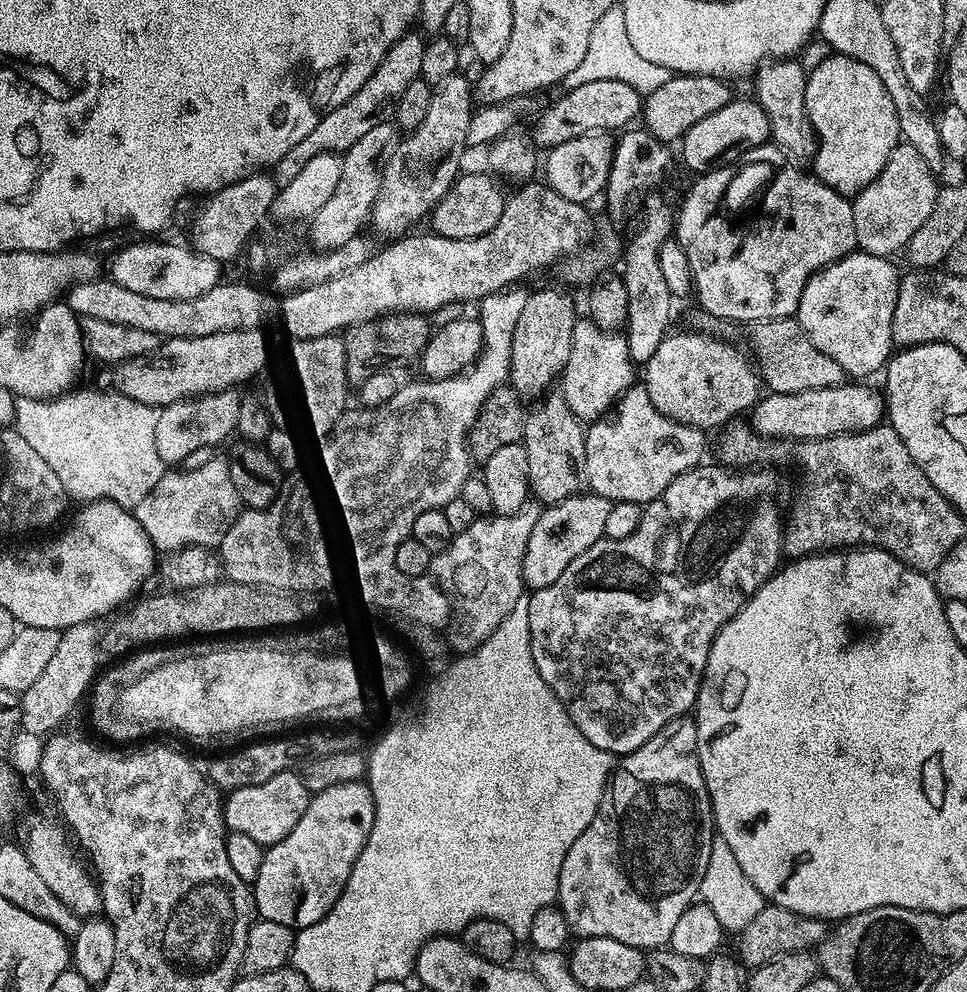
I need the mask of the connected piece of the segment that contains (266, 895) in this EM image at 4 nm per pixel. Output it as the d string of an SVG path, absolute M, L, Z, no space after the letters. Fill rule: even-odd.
M351 780L315 793L309 799L306 814L298 818L298 826L294 826L282 842L265 851L258 878L251 881L252 898L256 901L259 919L282 922L282 926L293 930L314 926L314 922L322 919L334 902L338 902L350 878L350 870L354 870L354 862L358 862L358 854L362 854L362 846L366 846L370 826L374 826L374 798L367 783Z

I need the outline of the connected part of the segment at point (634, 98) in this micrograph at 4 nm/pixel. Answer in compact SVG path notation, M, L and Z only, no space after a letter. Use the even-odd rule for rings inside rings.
M599 79L574 86L535 117L536 129L530 132L530 136L537 149L550 150L562 142L570 142L570 138L578 138L593 130L624 130L629 127L630 120L641 115L641 93L636 92L634 86L626 85L626 82Z

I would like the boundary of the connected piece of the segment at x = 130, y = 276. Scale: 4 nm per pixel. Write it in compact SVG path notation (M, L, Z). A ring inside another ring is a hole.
M144 240L141 244L128 244L112 260L110 279L118 282L118 286L126 286L126 290L134 290L134 294L147 294L149 298L166 298L181 300L182 298L198 298L198 294L206 294L215 284L221 283L221 261L201 256L191 247L183 248L180 244L159 244L156 240Z

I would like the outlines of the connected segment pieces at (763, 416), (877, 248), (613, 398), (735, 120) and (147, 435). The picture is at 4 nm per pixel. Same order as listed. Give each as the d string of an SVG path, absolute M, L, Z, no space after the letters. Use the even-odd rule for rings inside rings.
M845 382L818 390L765 395L751 409L750 415L751 427L764 438L826 439L869 431L879 425L886 416L886 396L881 389L879 392L871 388L868 382Z
M896 144L878 178L853 197L854 230L857 249L890 258L907 247L918 227L930 216L940 189L937 175L915 144Z
M591 318L577 319L570 338L570 358L562 373L562 395L570 410L582 422L595 422L607 417L618 401L633 387L634 363L628 349L627 335L602 330Z
M734 98L721 110L716 110L702 118L702 122L694 122L690 130L682 137L684 144L684 160L696 171L696 174L703 173L713 166L724 166L728 160L739 161L743 152L748 152L751 148L760 148L765 143L769 143L772 134L772 123L768 112L761 107L759 101L749 98L740 100Z
M119 390L113 392L80 392L77 396L65 394L51 400L19 398L16 402L14 430L26 438L34 451L46 461L46 466L58 474L58 482L77 503L110 500L125 510L135 509L138 502L166 474L166 465L154 450L154 426L157 409L150 404L131 400Z

